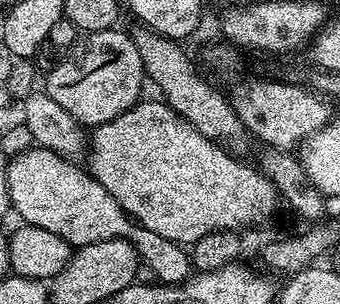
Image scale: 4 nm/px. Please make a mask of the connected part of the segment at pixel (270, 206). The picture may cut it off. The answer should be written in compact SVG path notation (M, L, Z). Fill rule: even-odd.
M140 99L133 107L129 107L129 111L117 115L117 119L113 119L109 123L94 126L89 133L89 153L91 149L89 172L91 176L97 178L103 184L105 191L109 191L109 195L113 195L113 199L117 199L117 203L127 213L128 217L134 219L138 224L144 225L149 231L157 231L157 235L162 235L164 239L173 239L178 245L190 247L195 244L197 239L201 239L201 235L209 235L214 229L242 231L246 225L259 225L262 221L267 221L274 215L275 201L280 200L280 195L275 190L275 184L262 171L256 166L254 169L251 165L242 165L237 158L230 157L227 154L230 152L218 141L205 139L205 135L201 135L201 131L197 131L197 127L193 127L177 111L173 111L166 101L162 99L147 100Z

